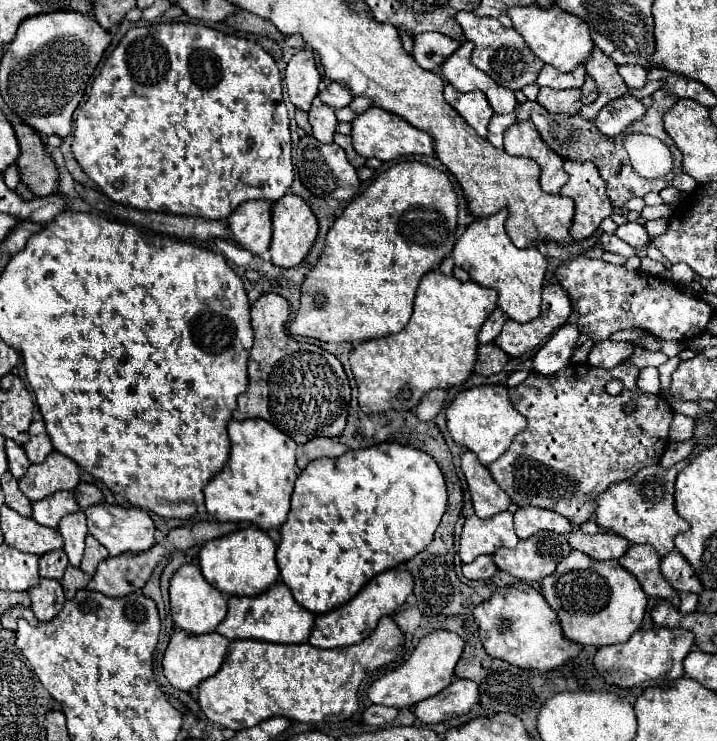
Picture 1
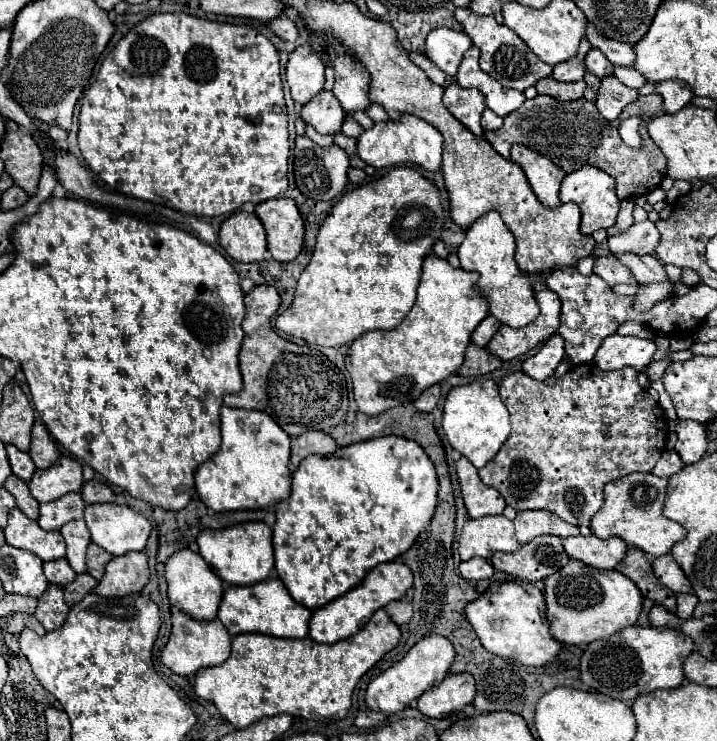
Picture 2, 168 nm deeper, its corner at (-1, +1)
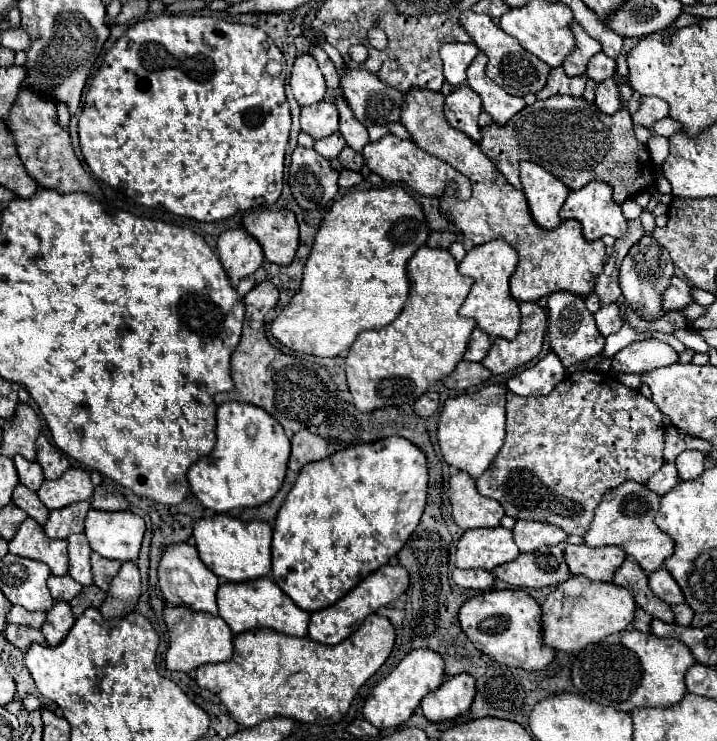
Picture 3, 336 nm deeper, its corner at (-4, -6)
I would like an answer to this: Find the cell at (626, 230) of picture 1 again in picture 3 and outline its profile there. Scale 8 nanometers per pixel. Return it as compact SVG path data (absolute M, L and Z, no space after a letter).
M645 235L643 239L639 239L629 253L625 255L621 269L619 269L619 285L621 285L621 293L623 293L623 303L627 307L631 307L633 311L637 311L641 315L641 319L645 321L657 321L665 315L663 307L661 307L661 299L665 289L669 287L669 281L673 277L673 261L669 257L669 251L665 247L661 247L653 237Z

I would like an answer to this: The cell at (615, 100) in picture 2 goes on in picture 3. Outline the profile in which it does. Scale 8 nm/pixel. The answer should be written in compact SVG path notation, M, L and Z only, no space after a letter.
M605 79L597 85L597 91L595 91L595 105L611 115L619 109L619 97L617 97L617 85L613 79Z

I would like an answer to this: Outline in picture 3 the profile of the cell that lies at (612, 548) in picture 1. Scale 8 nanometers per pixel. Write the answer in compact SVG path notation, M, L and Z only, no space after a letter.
M567 545L565 561L571 575L583 575L591 581L613 579L615 569L625 561L621 547L587 547L587 545Z

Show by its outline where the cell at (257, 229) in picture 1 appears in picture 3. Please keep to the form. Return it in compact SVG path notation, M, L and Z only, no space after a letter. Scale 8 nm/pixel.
M245 229L223 231L217 239L217 255L233 287L243 277L253 275L263 263L261 245Z

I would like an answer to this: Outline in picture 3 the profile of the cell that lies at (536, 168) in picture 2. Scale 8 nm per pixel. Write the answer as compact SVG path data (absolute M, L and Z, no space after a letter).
M529 161L521 163L521 183L533 221L537 221L537 225L547 231L559 227L559 209L569 195L565 185L561 185L557 177Z

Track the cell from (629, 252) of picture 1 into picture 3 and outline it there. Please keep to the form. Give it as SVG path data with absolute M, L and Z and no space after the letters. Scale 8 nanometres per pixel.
M673 277L669 289L663 295L663 309L665 311L683 311L691 303L693 303L691 285L687 285L685 279Z

